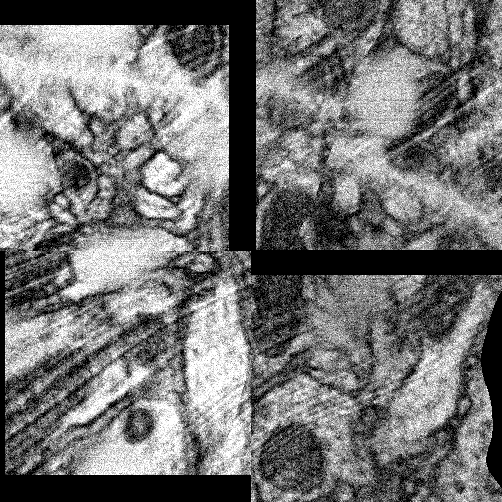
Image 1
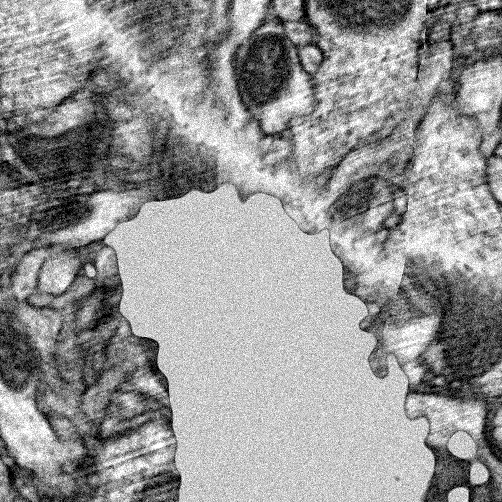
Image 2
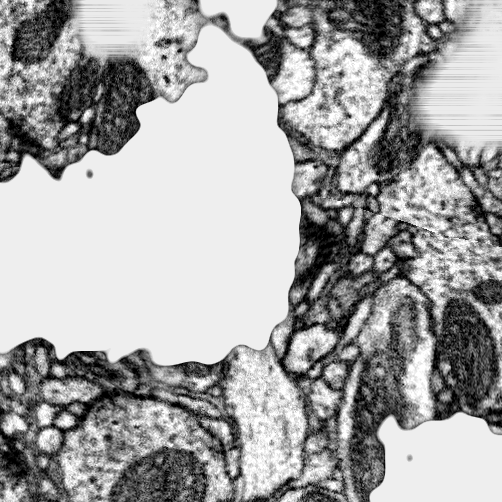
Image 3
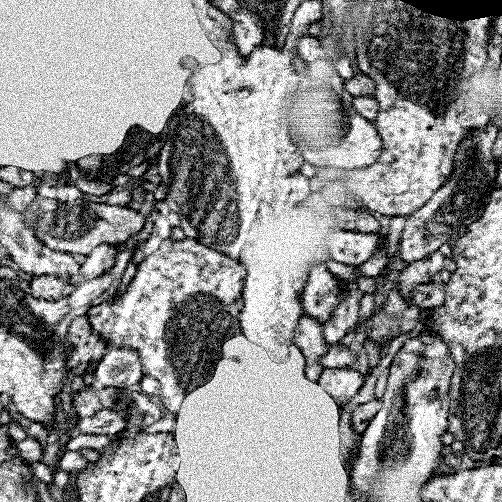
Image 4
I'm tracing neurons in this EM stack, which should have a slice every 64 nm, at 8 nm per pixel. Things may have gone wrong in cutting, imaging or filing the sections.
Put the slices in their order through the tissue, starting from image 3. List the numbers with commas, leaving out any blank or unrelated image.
3, 4, 2, 1

